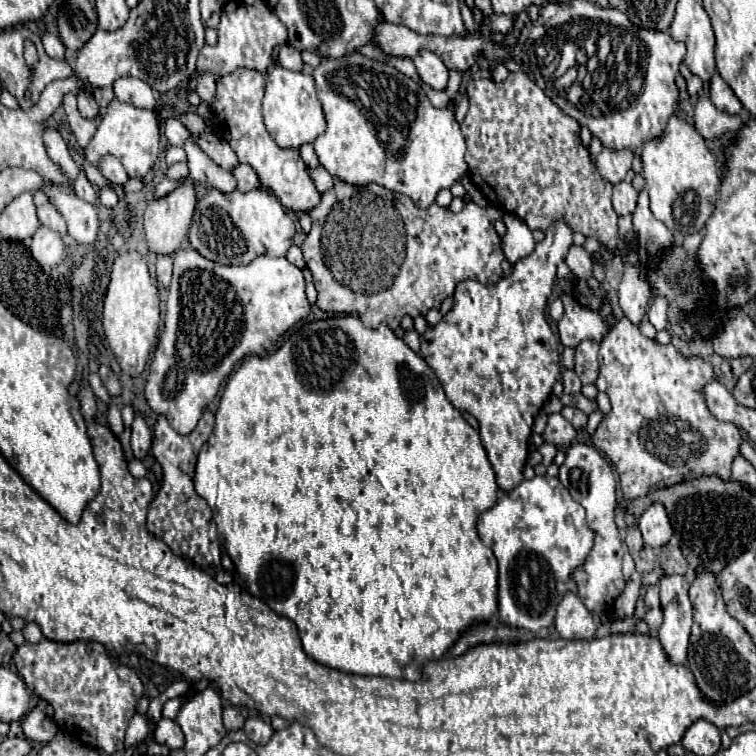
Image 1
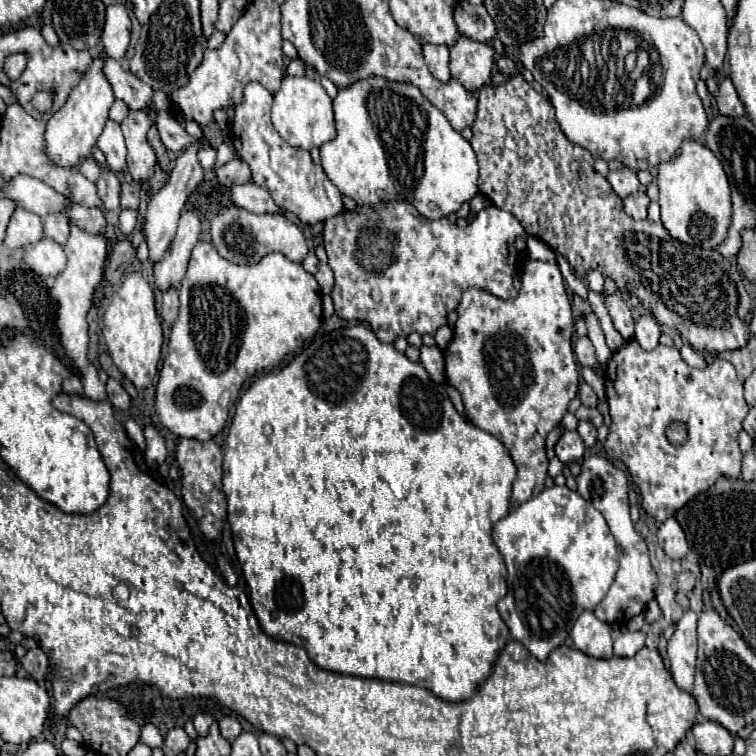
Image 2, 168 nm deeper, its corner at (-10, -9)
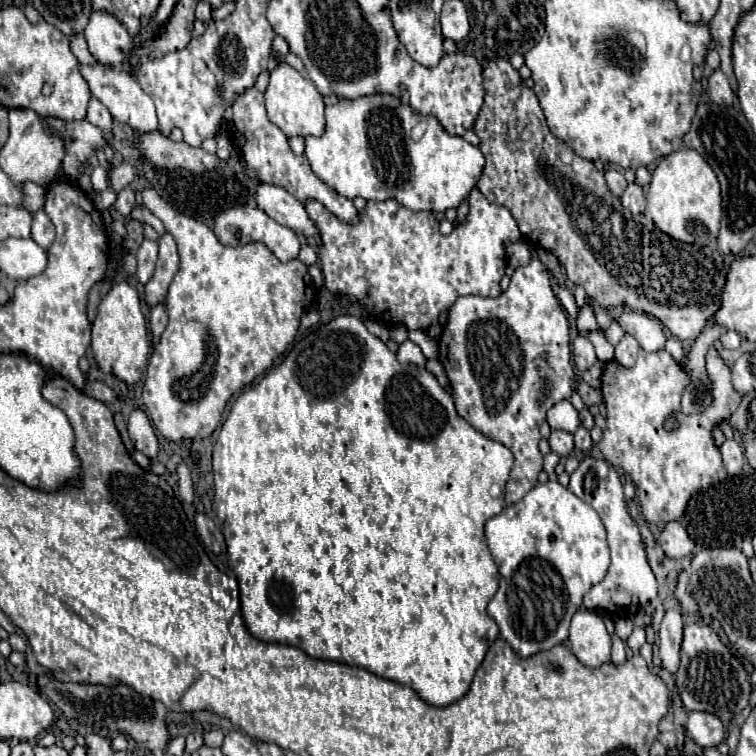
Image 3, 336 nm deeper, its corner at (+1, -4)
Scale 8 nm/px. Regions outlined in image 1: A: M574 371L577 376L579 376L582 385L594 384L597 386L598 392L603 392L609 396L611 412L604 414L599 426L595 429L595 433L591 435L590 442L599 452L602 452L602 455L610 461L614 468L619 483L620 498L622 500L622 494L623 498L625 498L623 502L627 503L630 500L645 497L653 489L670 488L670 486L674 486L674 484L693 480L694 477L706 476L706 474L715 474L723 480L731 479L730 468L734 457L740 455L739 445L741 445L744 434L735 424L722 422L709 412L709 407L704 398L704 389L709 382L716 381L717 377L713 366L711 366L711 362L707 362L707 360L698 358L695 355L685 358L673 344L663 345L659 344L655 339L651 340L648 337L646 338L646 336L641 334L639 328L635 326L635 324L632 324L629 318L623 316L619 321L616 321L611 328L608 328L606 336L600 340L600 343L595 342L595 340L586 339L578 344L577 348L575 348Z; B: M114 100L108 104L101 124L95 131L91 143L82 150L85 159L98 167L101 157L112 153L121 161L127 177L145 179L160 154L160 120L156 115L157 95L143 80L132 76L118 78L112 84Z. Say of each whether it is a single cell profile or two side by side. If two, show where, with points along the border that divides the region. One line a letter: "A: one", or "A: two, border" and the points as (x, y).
A: two, border (600, 343), (597, 352), (598, 373), (594, 384)
B: two, border (116, 96), (121, 101), (130, 103), (135, 107), (153, 109), (155, 111)

